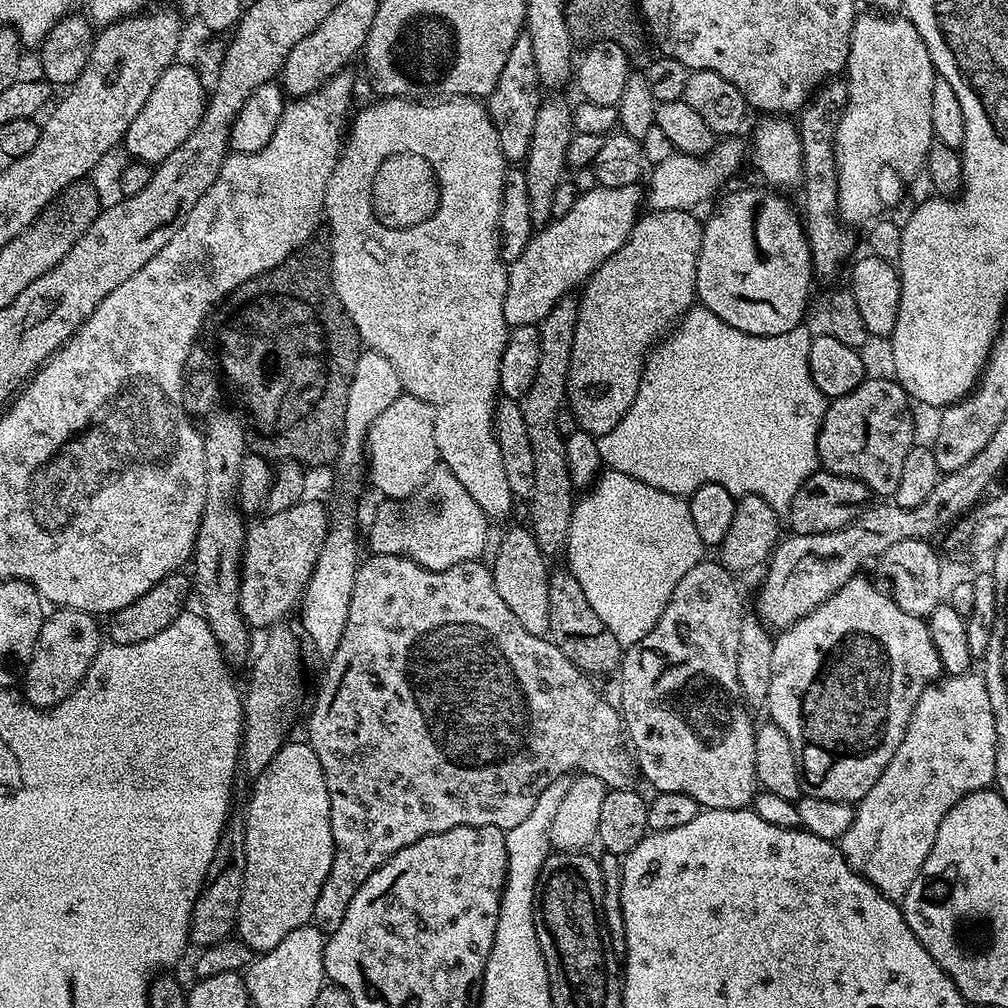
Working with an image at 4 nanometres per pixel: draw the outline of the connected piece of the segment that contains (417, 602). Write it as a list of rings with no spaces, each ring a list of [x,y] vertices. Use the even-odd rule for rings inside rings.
[[[405,554],[400,556],[369,555],[361,563],[359,570],[356,571],[354,594],[350,598],[350,614],[346,618],[346,630],[342,630],[342,638],[338,642],[332,657],[327,659],[326,664],[328,666],[325,668],[324,678],[320,682],[320,690],[316,694],[316,702],[313,704],[312,714],[308,718],[308,736],[306,736],[307,743],[311,744],[313,750],[318,754],[318,762],[322,766],[322,774],[326,778],[326,794],[330,794],[330,830],[334,834],[334,862],[330,866],[330,874],[318,894],[318,902],[314,902],[311,919],[311,923],[325,934],[331,934],[334,930],[338,930],[338,926],[342,926],[342,918],[346,918],[346,906],[350,906],[350,898],[354,898],[354,894],[358,894],[358,886],[362,886],[362,882],[366,882],[366,878],[370,878],[370,874],[374,874],[374,870],[378,870],[390,857],[398,854],[398,850],[402,850],[430,834],[442,834],[446,830],[454,830],[458,826],[494,826],[505,830],[518,826],[518,822],[523,822],[530,815],[530,810],[534,810],[534,802],[538,802],[538,794],[542,794],[542,790],[546,790],[546,786],[550,786],[550,782],[575,772],[585,776],[598,777],[609,790],[630,788],[637,783],[635,780],[638,780],[638,764],[630,751],[629,745],[626,743],[626,729],[617,705],[613,701],[611,704],[592,685],[593,677],[587,672],[580,671],[574,662],[559,649],[556,643],[543,636],[530,634],[530,630],[526,630],[518,623],[518,618],[514,618],[512,611],[506,607],[506,602],[502,602],[498,590],[494,590],[491,567],[481,563],[479,559],[462,562],[450,569],[435,572],[422,567],[418,561],[412,560],[411,557]]]

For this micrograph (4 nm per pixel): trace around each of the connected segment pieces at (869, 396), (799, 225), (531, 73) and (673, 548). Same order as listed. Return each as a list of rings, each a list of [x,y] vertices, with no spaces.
[[[866,378],[850,394],[835,397],[822,418],[818,434],[821,465],[839,476],[862,481],[869,493],[880,495],[877,497],[895,497],[906,454],[910,454],[917,439],[912,408],[913,401],[894,378]]]
[[[760,188],[730,193],[717,206],[716,213],[703,221],[704,233],[696,263],[696,300],[718,314],[726,326],[734,326],[734,330],[755,336],[773,336],[801,327],[803,320],[800,319],[808,308],[808,291],[814,281],[812,248],[804,233],[801,213],[792,209],[791,202],[784,197],[787,195]]]
[[[522,34],[514,46],[510,46],[506,66],[502,66],[502,74],[494,90],[486,97],[486,107],[494,122],[494,130],[498,130],[498,146],[502,146],[502,154],[509,165],[519,165],[528,156],[541,99],[542,85],[538,78],[538,66],[534,64],[534,46],[530,46],[528,35]]]
[[[601,471],[590,490],[572,505],[566,568],[578,580],[591,609],[604,623],[604,630],[614,634],[620,645],[627,646],[642,642],[650,630],[662,618],[674,586],[706,556],[706,545],[698,538],[694,518],[690,518],[690,506],[683,496],[666,494],[666,490],[654,490],[630,474]]]

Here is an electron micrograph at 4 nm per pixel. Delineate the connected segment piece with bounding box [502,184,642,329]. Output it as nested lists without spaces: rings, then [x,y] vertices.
[[[636,184],[613,188],[597,186],[589,193],[577,195],[568,213],[555,217],[548,227],[533,235],[520,257],[507,265],[508,289],[502,314],[509,329],[539,325],[562,297],[579,289],[614,250],[628,241],[642,212],[642,192],[638,189]]]

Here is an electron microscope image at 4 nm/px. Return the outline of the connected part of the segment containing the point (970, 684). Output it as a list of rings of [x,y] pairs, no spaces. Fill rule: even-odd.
[[[969,670],[960,676],[945,675],[922,690],[918,702],[908,719],[908,729],[904,735],[904,741],[900,743],[898,750],[894,750],[894,758],[890,758],[890,762],[886,766],[884,773],[878,778],[878,782],[874,782],[874,786],[870,786],[868,793],[855,805],[854,822],[850,822],[850,830],[846,830],[846,834],[842,834],[839,838],[838,847],[846,858],[848,865],[858,875],[865,876],[887,900],[903,901],[906,890],[910,890],[910,882],[914,882],[914,878],[918,878],[918,874],[934,846],[934,838],[938,834],[938,826],[942,826],[942,818],[951,810],[953,805],[963,798],[967,792],[976,792],[979,788],[989,787],[996,779],[996,723],[994,722],[994,710],[990,706],[990,694],[984,685],[983,675],[976,673],[975,676],[974,673],[975,671]]]

